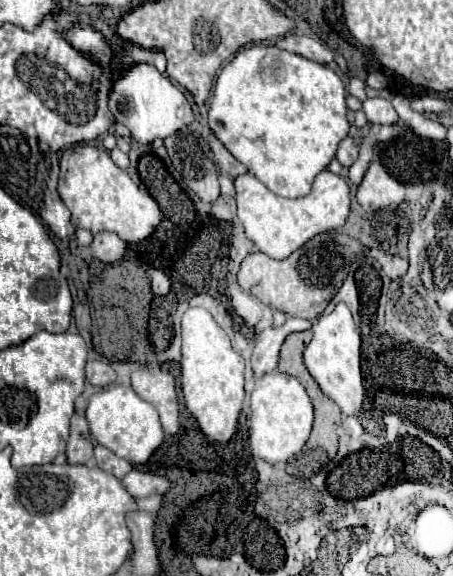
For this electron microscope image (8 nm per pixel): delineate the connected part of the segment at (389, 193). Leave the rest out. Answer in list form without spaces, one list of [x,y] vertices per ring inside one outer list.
[[[375,160],[369,164],[369,170],[357,188],[357,200],[367,212],[397,206],[405,200],[405,184],[399,180],[389,180],[385,166]]]

